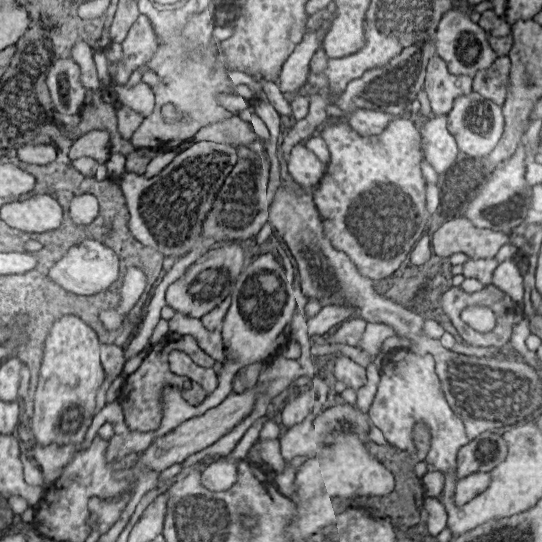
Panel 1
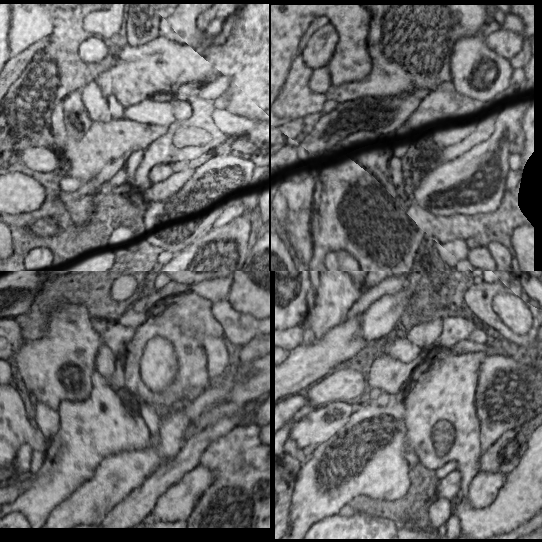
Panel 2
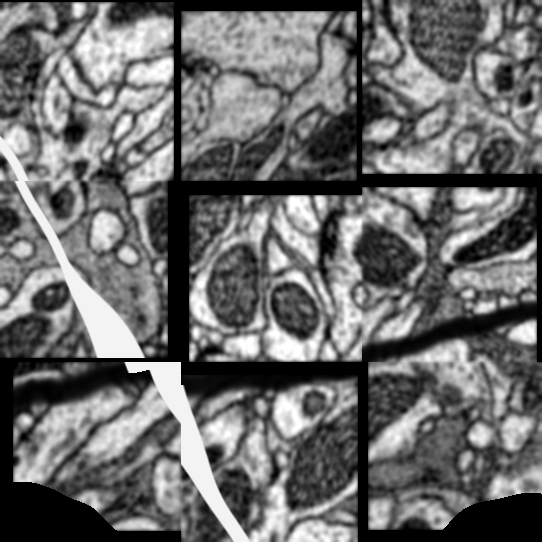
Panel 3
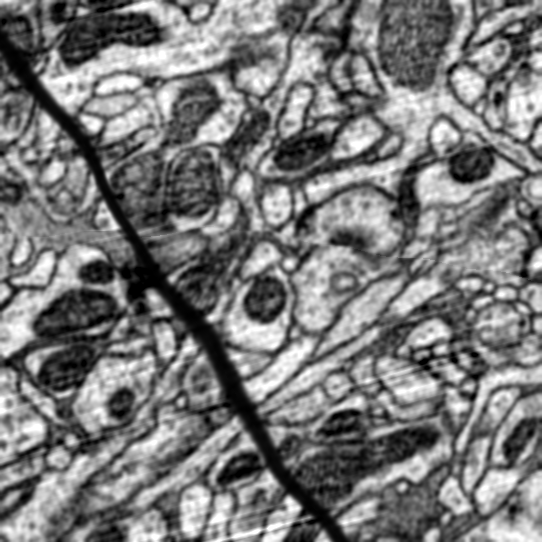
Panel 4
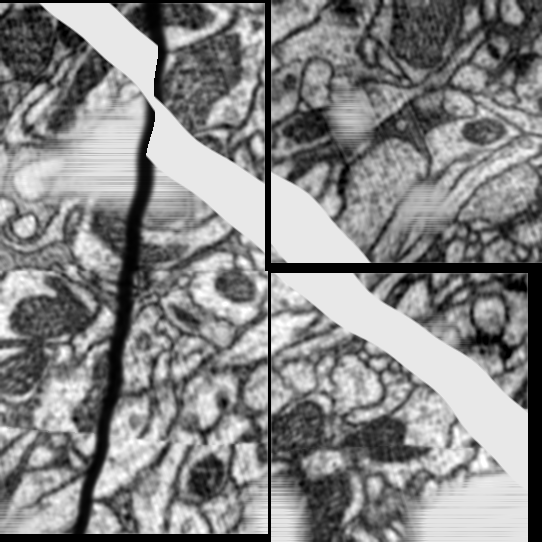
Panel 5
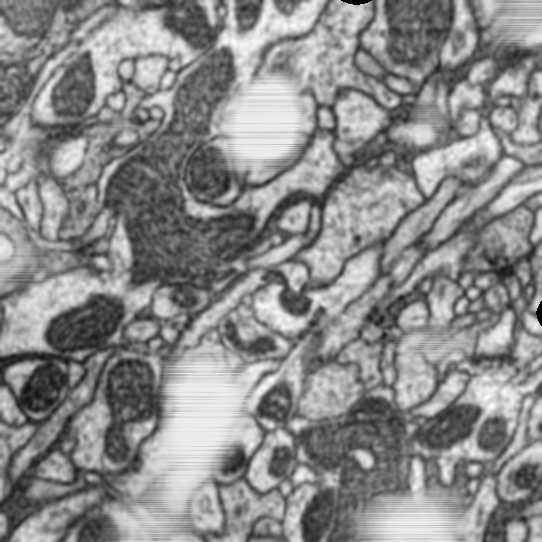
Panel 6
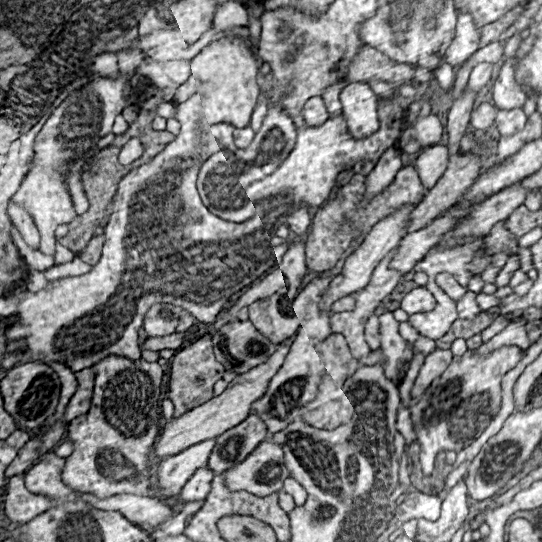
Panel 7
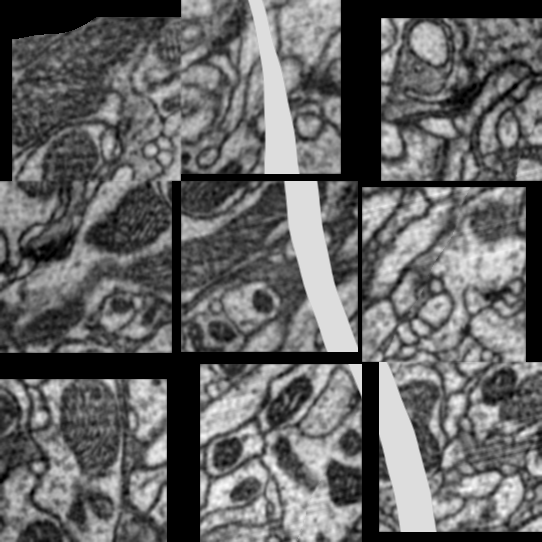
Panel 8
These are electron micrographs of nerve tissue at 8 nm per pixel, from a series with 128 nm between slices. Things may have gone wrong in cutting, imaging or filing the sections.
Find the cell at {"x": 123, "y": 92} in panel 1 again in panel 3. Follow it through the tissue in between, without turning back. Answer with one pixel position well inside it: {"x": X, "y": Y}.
{"x": 163, "y": 71}

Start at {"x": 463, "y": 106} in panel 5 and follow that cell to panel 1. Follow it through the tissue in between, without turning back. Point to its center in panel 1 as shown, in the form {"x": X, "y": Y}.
{"x": 440, "y": 149}

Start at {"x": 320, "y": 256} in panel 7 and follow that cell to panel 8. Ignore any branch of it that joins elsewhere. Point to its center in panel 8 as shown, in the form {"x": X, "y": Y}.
{"x": 415, "y": 204}

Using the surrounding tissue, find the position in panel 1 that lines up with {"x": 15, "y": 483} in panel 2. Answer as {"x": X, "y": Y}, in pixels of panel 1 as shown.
{"x": 1, "y": 529}

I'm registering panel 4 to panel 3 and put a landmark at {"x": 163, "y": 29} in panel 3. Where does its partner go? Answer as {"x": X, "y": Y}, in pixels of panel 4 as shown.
{"x": 121, "y": 48}

